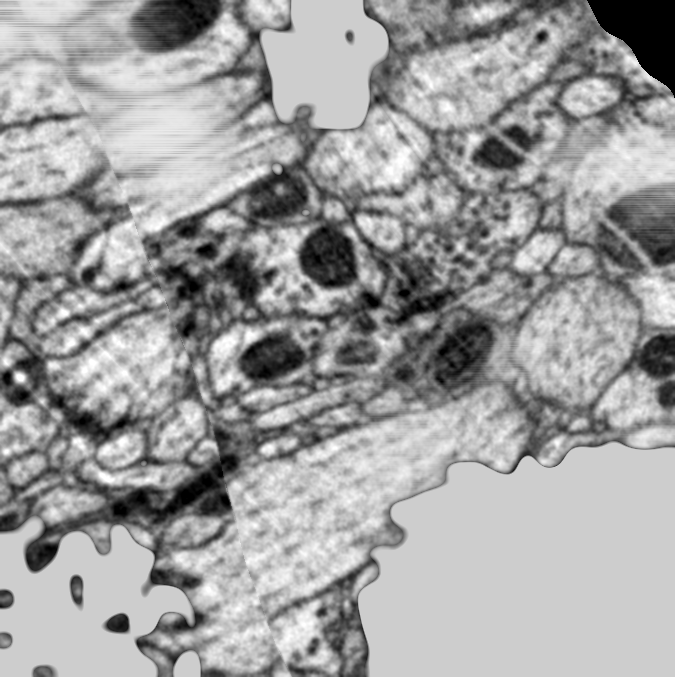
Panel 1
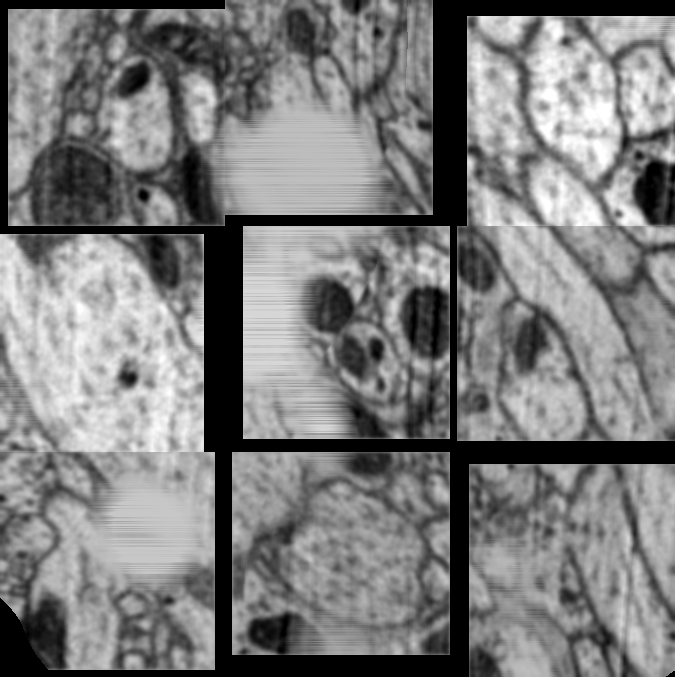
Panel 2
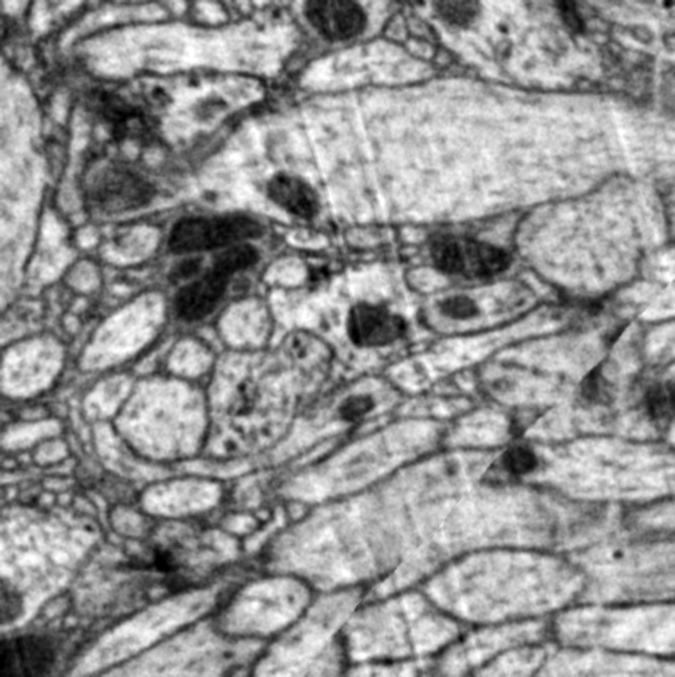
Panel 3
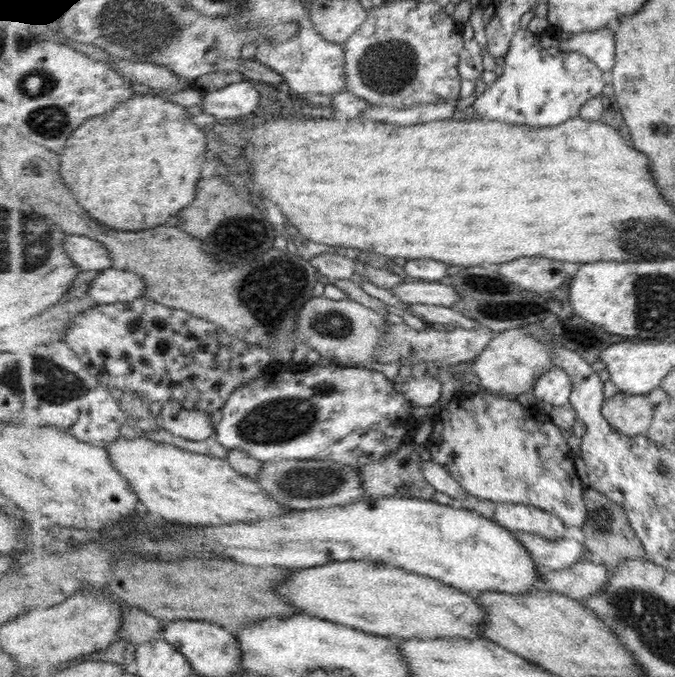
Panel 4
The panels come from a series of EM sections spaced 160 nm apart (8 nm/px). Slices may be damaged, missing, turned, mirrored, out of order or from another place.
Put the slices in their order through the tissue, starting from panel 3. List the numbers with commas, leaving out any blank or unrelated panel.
3, 2, 1, 4

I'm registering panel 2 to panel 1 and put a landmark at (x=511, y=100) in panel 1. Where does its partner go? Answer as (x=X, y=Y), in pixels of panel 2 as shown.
(x=587, y=567)

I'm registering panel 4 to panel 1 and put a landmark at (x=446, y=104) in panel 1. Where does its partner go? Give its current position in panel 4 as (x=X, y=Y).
(x=50, y=447)

